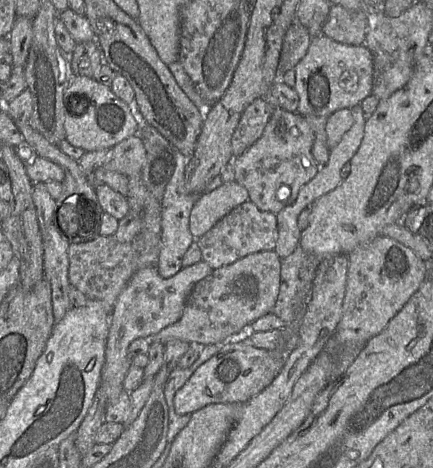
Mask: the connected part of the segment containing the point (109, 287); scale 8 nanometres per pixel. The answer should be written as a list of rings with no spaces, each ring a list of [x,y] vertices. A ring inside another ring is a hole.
[[[99,235],[92,241],[69,244],[68,277],[70,284],[86,297],[104,302],[112,313],[118,296],[138,270],[139,255],[131,242],[121,243],[114,235]]]

